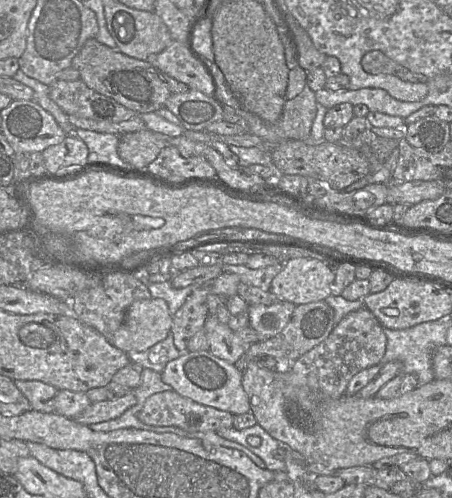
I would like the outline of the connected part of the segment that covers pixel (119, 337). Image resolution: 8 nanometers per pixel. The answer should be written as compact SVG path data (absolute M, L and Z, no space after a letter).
M137 300L127 309L111 344L124 352L142 352L164 340L171 326L172 316L165 300Z

